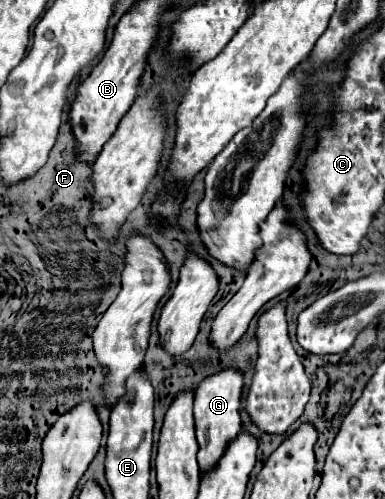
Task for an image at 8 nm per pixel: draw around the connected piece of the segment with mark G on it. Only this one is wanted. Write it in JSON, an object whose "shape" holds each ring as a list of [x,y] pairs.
{"shape":[[[226,367],[210,377],[206,377],[194,397],[194,421],[196,421],[196,439],[200,445],[198,451],[198,463],[200,469],[208,469],[220,453],[224,453],[224,445],[232,441],[232,437],[240,429],[240,405],[242,405],[242,387],[244,387],[244,371],[238,367]]]}

